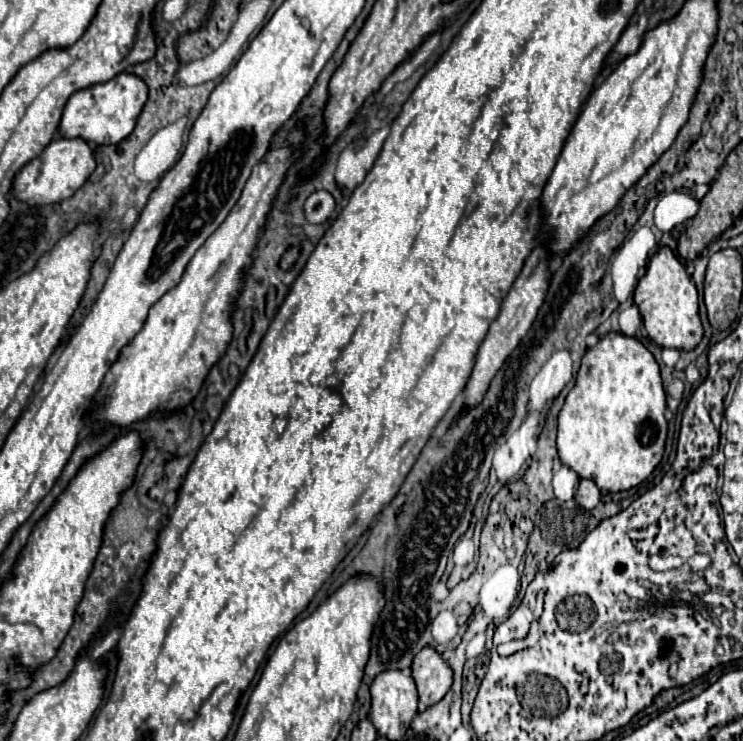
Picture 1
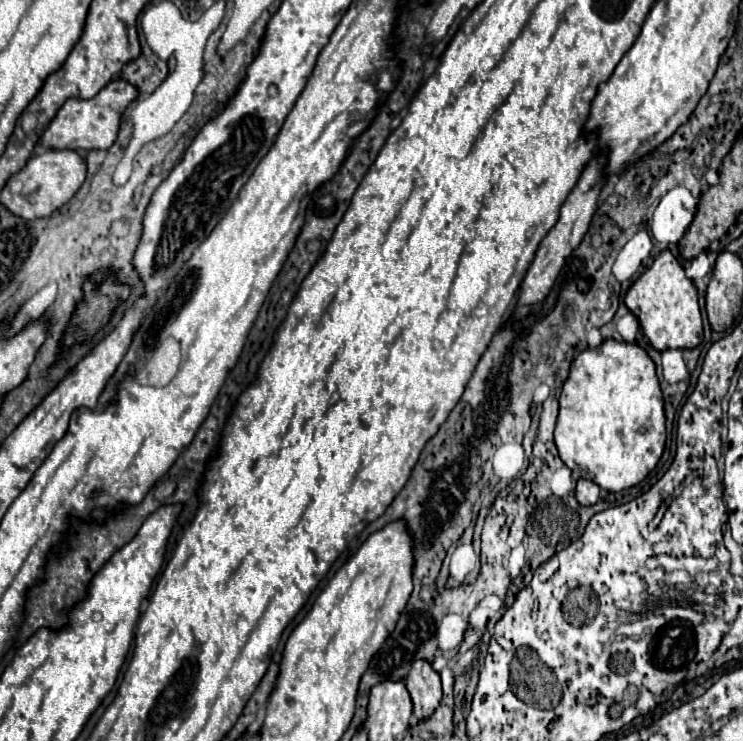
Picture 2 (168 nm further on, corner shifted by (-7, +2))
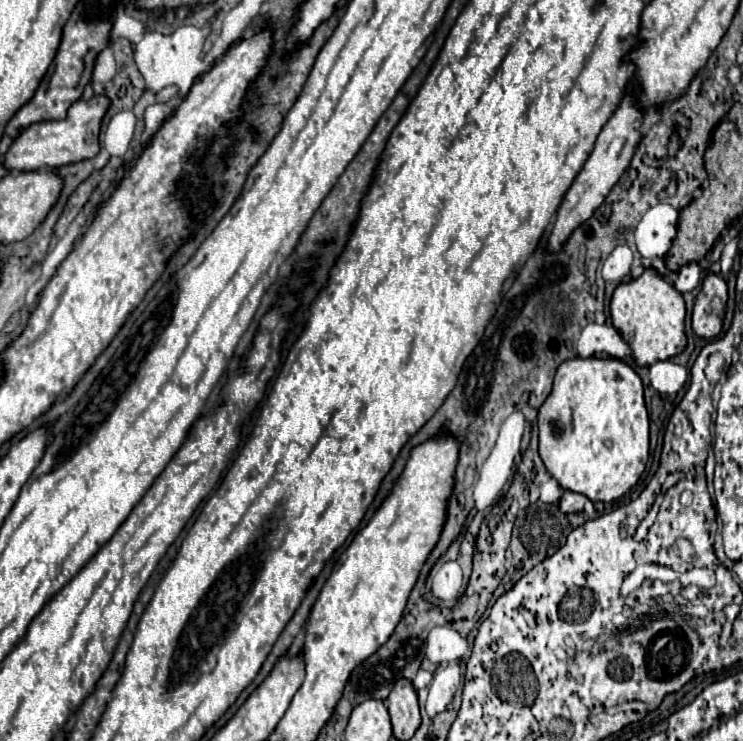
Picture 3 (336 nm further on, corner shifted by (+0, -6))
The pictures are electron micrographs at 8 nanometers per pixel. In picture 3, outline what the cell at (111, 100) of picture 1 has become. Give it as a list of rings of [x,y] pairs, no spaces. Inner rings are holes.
[[[92,96],[88,102],[74,102],[68,108],[68,114],[64,120],[52,120],[52,122],[38,122],[28,128],[24,128],[18,138],[14,138],[12,146],[4,154],[4,168],[8,172],[30,172],[30,170],[54,170],[66,164],[74,164],[86,158],[94,158],[100,150],[98,134],[100,134],[100,122],[110,106],[110,100],[106,96]]]

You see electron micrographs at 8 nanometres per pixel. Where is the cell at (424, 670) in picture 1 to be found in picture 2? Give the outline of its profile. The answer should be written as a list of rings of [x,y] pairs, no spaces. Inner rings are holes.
[[[415,660],[405,678],[405,684],[413,696],[413,714],[421,720],[429,718],[443,698],[439,672],[433,670],[429,660]]]

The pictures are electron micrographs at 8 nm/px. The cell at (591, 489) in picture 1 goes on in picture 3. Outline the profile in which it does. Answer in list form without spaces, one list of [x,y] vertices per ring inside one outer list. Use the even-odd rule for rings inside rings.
[[[564,492],[560,498],[560,510],[564,514],[572,514],[572,512],[582,512],[584,510],[584,502],[586,496],[576,494],[576,492]]]

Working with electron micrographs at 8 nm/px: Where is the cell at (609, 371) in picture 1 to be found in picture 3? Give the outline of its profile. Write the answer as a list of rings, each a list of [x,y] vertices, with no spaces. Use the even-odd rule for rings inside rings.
[[[574,358],[558,366],[554,386],[538,410],[538,448],[548,474],[560,488],[584,494],[592,502],[612,502],[626,494],[648,462],[648,412],[640,376],[622,360]]]

